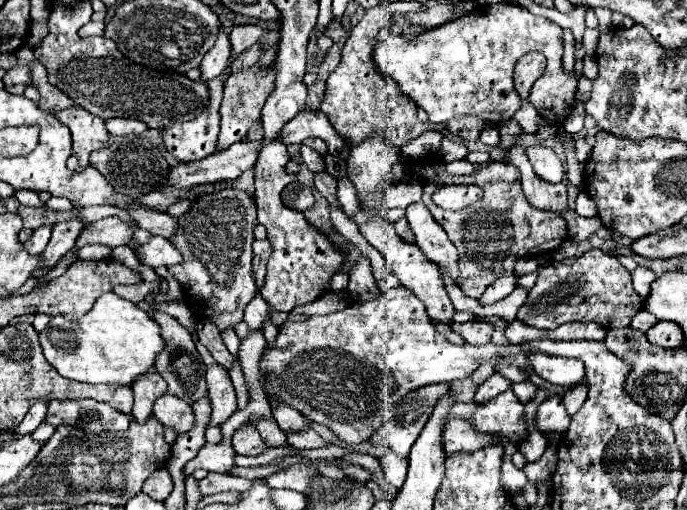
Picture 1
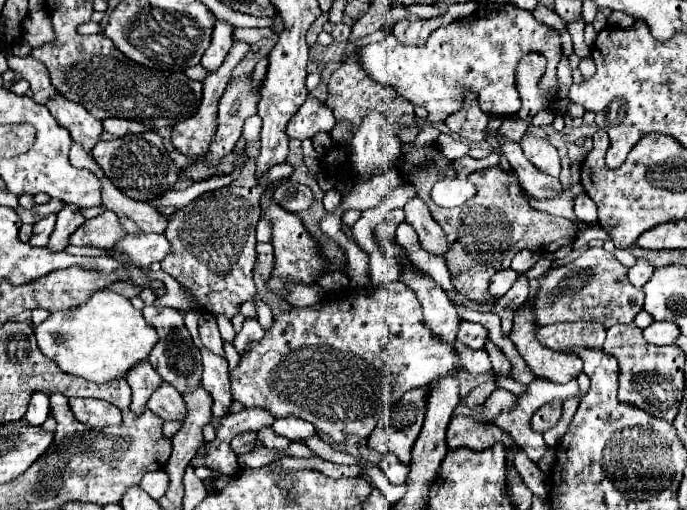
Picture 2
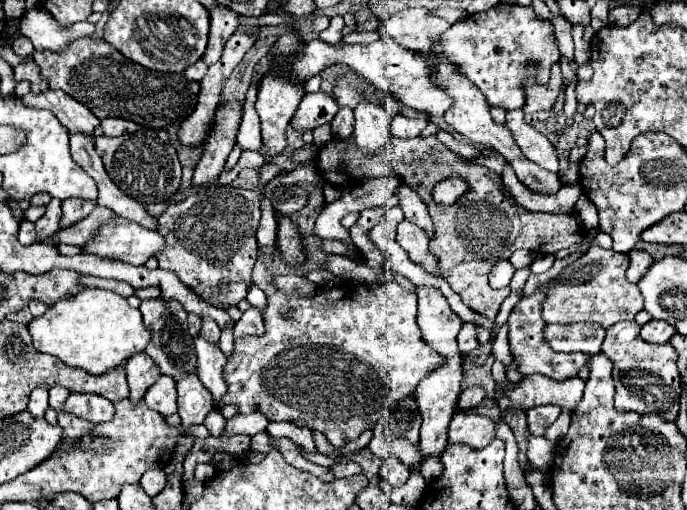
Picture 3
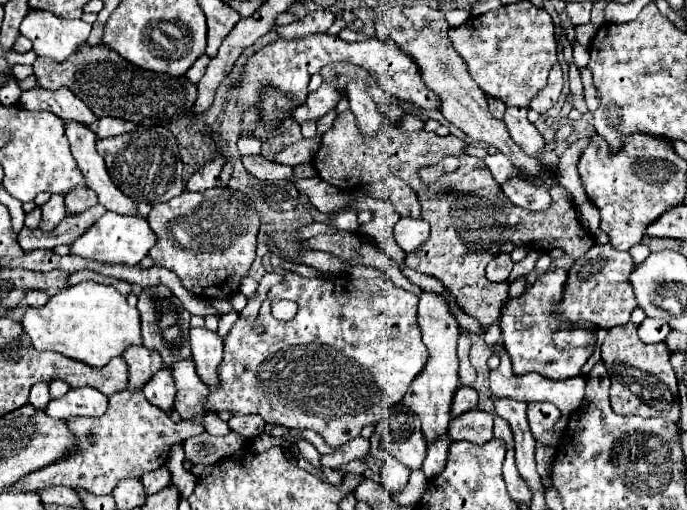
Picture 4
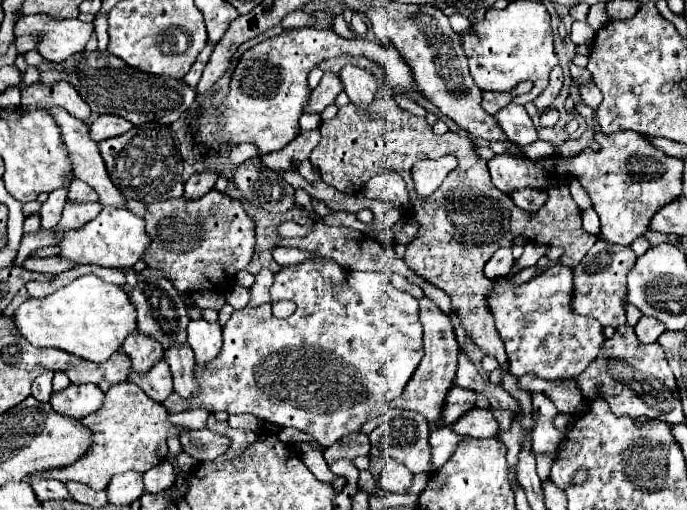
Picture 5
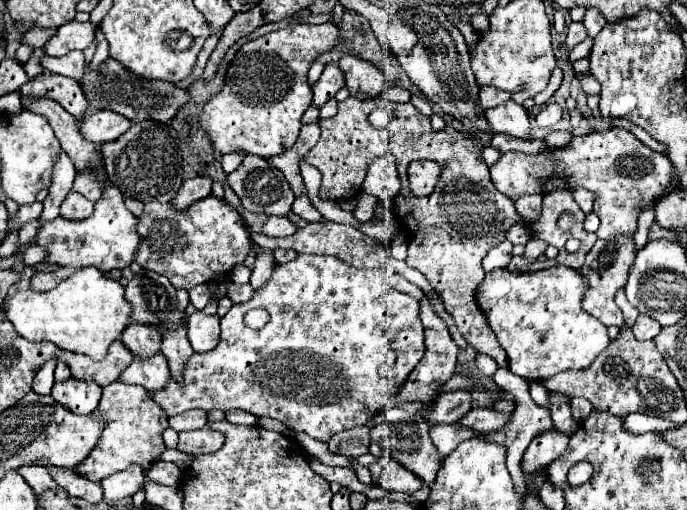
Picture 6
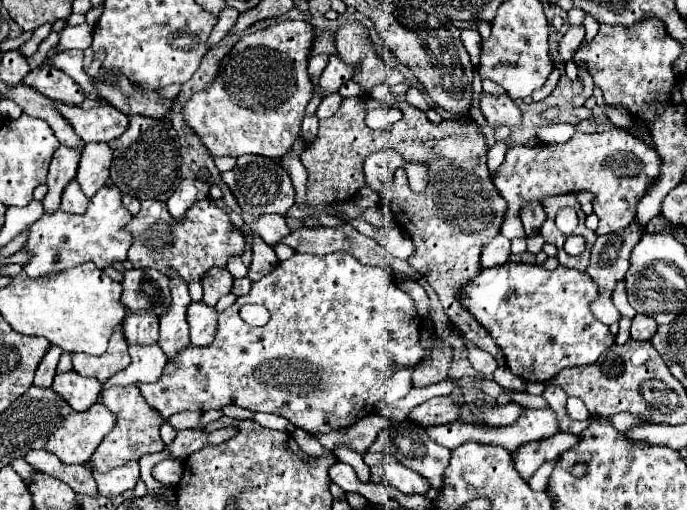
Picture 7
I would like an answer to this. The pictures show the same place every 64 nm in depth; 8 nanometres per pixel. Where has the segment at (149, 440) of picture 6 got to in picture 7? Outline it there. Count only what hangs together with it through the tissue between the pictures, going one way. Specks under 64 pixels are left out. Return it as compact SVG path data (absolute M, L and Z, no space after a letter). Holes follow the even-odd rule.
M112 386L108 390L102 390L100 400L116 414L118 424L90 458L88 464L92 468L100 468L104 472L108 468L126 464L128 460L138 460L142 454L164 450L164 442L160 438L160 426L164 418L154 408L148 408L146 400L140 396L140 390L136 390L136 386Z

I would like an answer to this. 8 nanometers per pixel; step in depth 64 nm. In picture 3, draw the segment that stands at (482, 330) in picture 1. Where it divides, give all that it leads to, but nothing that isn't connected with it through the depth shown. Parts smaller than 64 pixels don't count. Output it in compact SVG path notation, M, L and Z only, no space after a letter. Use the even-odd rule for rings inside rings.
M464 324L462 326L460 336L458 336L458 348L460 348L462 354L468 354L474 348L478 348L478 340L476 340L476 332L474 332L472 324Z

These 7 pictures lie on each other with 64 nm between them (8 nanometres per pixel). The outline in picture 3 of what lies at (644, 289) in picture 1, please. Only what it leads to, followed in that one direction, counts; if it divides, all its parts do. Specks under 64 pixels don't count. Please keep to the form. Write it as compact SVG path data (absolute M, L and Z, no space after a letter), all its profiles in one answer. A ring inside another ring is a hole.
M632 250L628 252L630 256L630 268L628 268L628 280L638 282L640 276L646 272L646 268L652 264L652 256L646 250Z

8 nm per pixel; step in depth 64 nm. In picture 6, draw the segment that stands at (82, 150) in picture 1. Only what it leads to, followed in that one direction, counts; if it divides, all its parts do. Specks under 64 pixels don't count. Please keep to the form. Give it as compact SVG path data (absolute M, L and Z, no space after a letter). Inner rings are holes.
M42 72L34 78L30 78L24 88L20 88L20 92L28 92L28 96L44 96L44 98L52 98L58 104L62 104L70 114L84 114L86 110L86 96L82 92L82 86L68 78L68 76L60 76L60 74L52 74L52 72Z

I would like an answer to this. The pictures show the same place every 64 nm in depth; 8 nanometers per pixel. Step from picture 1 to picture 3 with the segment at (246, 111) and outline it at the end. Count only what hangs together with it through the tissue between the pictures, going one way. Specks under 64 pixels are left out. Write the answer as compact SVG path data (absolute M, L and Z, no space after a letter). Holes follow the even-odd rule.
M228 102L222 110L216 112L216 130L210 134L204 158L198 162L192 178L194 188L212 186L224 170L226 158L236 144L236 132L240 126L242 108L238 102Z

